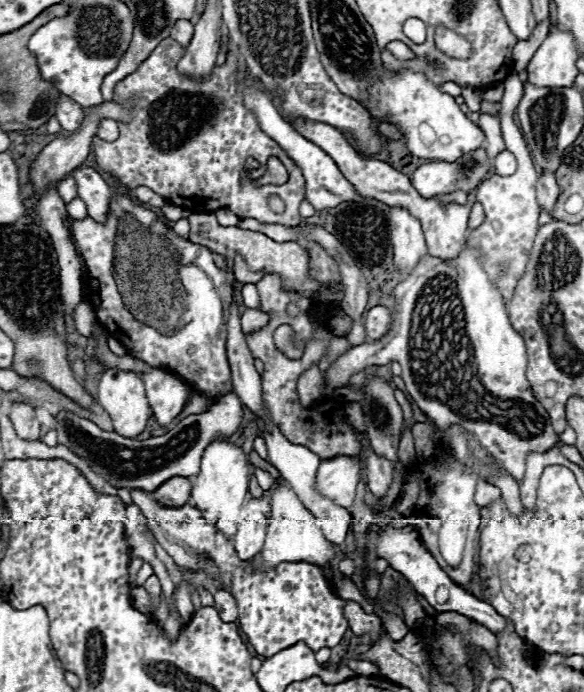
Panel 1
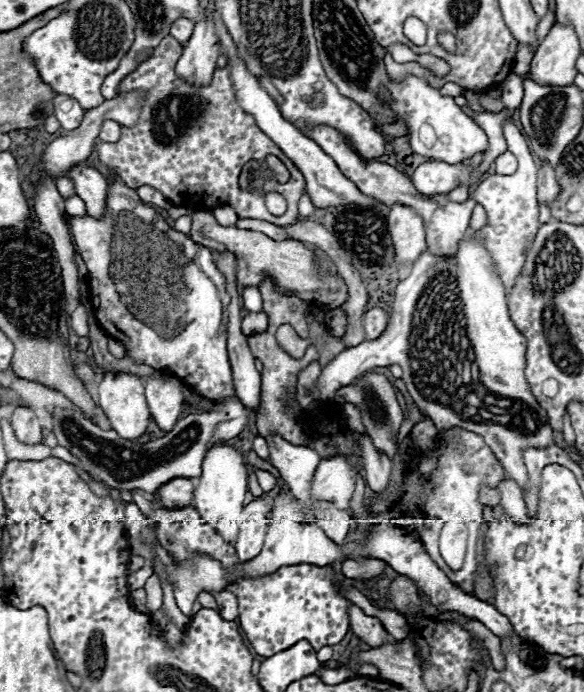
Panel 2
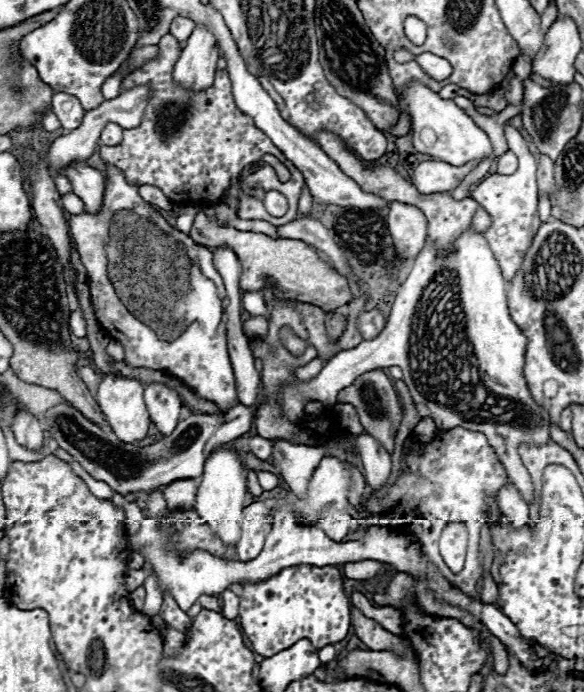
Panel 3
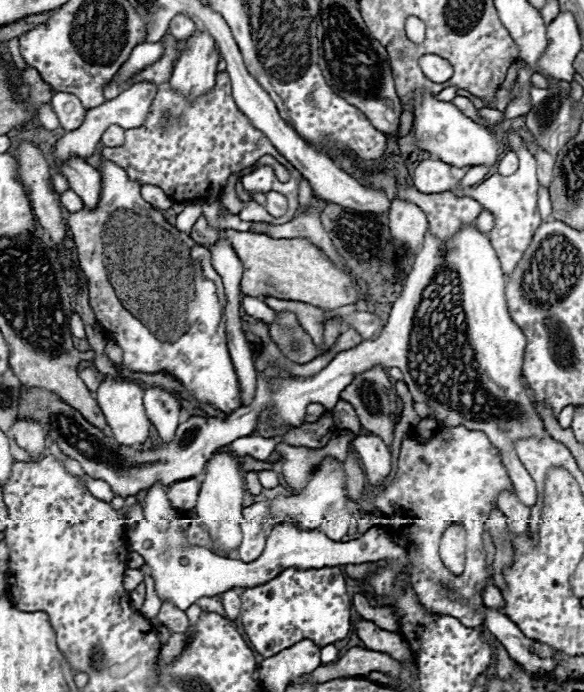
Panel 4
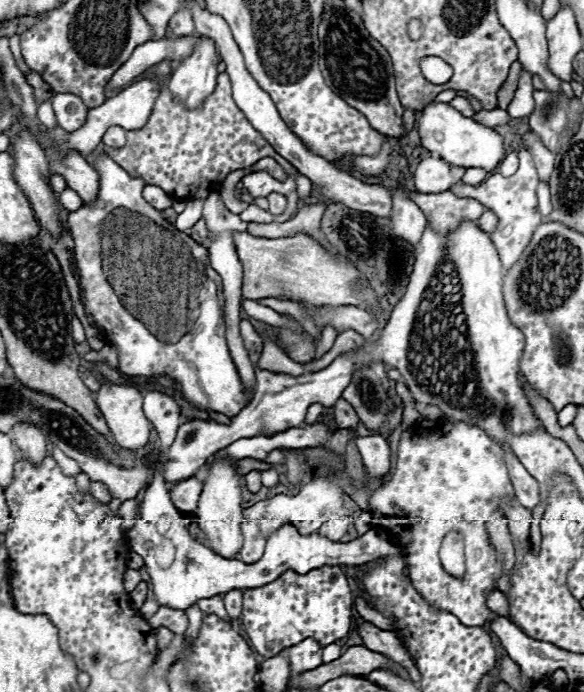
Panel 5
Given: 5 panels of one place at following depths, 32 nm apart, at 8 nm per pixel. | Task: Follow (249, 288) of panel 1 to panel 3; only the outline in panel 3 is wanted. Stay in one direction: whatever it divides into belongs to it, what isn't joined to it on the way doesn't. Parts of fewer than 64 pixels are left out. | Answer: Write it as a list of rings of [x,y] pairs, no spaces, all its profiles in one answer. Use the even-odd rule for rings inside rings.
[[[244,294],[242,306],[248,314],[252,314],[252,316],[264,316],[266,320],[270,320],[270,312],[268,312],[268,308],[264,304],[262,294]]]

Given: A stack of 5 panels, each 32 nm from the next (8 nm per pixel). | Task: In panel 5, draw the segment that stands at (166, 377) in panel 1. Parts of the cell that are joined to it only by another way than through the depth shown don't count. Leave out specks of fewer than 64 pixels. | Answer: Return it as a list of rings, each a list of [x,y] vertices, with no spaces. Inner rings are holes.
[[[148,392],[144,396],[144,414],[160,436],[160,454],[168,452],[176,438],[180,406],[174,402],[174,398],[162,392]]]

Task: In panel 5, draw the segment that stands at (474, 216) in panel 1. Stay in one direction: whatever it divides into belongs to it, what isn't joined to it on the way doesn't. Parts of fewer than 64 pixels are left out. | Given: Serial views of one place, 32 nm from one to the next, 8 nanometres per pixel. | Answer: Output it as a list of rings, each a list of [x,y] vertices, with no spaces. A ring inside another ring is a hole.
[[[486,210],[486,212],[478,218],[478,226],[480,226],[484,232],[492,234],[492,232],[496,230],[496,226],[498,226],[498,218],[496,218],[496,214],[490,212],[490,210]]]

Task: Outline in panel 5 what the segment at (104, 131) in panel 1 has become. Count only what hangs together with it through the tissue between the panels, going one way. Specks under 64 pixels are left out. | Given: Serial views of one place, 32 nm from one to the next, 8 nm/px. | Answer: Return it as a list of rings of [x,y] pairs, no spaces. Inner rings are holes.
[[[110,126],[102,136],[102,144],[108,148],[122,148],[126,144],[126,130],[120,126]]]

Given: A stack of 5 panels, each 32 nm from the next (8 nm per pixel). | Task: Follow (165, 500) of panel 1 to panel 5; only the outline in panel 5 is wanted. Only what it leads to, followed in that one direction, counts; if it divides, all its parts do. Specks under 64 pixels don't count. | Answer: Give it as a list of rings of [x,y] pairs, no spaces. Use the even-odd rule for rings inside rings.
[[[196,476],[178,482],[178,484],[170,490],[170,496],[172,496],[174,506],[176,506],[180,512],[196,514],[202,488],[204,488],[204,482],[202,482],[200,478],[196,478]]]

